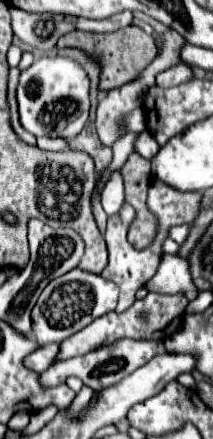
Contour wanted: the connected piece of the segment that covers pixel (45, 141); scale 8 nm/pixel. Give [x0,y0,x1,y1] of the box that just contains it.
[41,136,69,150]

